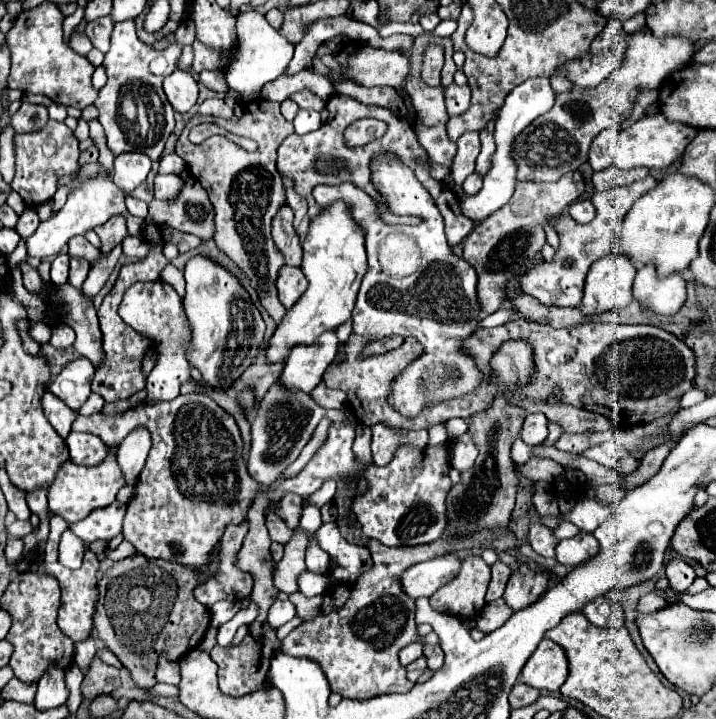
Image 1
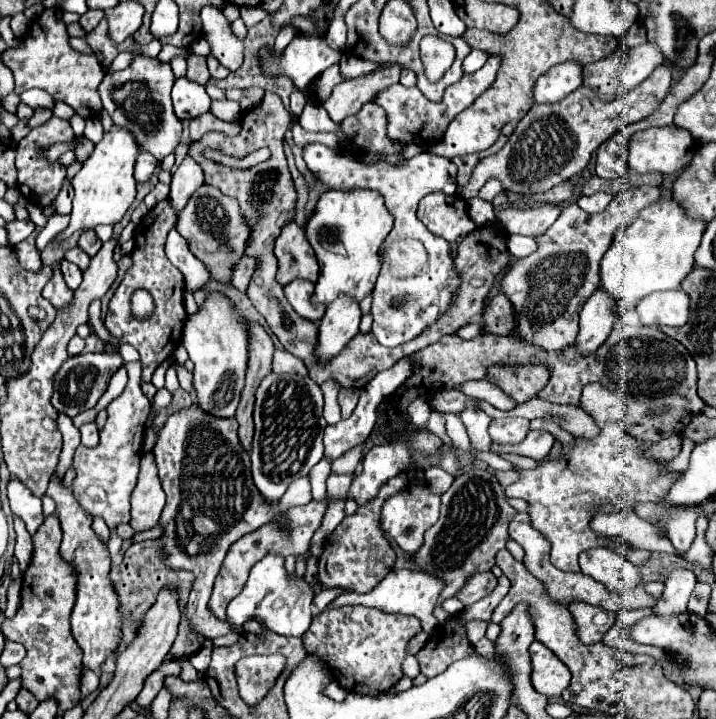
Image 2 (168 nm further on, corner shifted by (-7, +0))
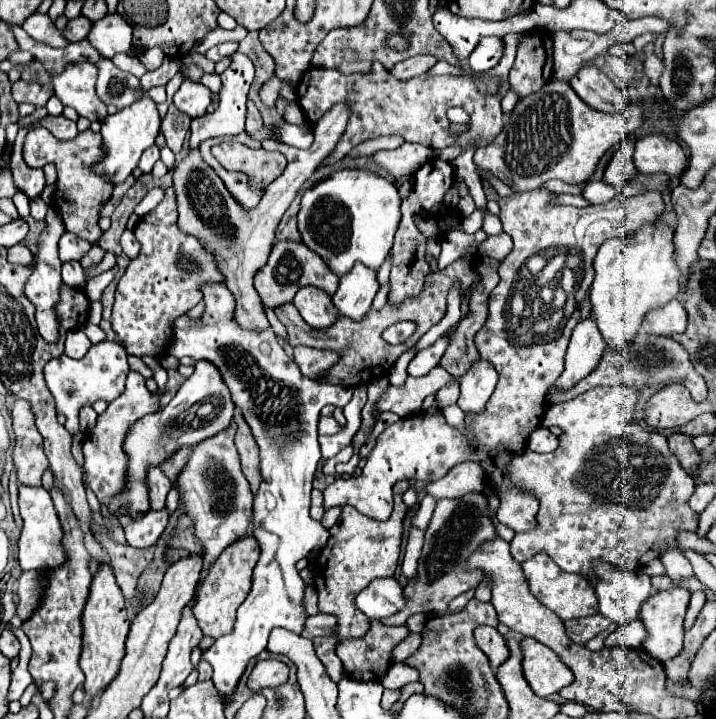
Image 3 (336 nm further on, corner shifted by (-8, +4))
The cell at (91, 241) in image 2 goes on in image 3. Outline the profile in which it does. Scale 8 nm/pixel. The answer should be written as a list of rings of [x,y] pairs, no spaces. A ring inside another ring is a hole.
[[[34,127],[30,129],[24,141],[24,161],[28,163],[28,167],[44,167],[46,163],[54,163],[58,169],[58,191],[54,195],[52,205],[60,211],[66,231],[78,235],[80,239],[92,245],[104,235],[102,229],[98,227],[98,209],[112,195],[110,183],[106,183],[106,179],[102,177],[92,175],[90,171],[94,159],[102,155],[98,147],[100,147],[100,135],[90,129],[78,133],[72,141],[58,141],[54,139],[54,135],[50,135],[50,131]]]

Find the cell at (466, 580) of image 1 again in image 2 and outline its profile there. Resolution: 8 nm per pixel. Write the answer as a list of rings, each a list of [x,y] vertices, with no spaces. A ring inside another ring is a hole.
[[[489,571],[489,573],[477,573],[473,575],[465,587],[457,593],[457,599],[463,603],[463,605],[471,605],[479,599],[483,599],[485,595],[489,595],[497,585],[497,577]]]

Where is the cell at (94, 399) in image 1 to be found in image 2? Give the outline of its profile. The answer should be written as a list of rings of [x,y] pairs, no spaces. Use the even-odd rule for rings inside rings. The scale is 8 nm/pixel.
[[[125,363],[129,383],[125,391],[113,399],[107,407],[107,423],[101,431],[101,439],[97,447],[79,447],[73,457],[73,467],[77,477],[73,481],[73,493],[81,507],[91,513],[92,517],[103,517],[110,529],[110,539],[107,547],[110,555],[118,554],[123,540],[115,533],[117,525],[129,521],[131,515],[131,493],[137,483],[139,459],[141,459],[141,439],[145,435],[145,421],[149,415],[151,401],[141,391],[141,363]]]

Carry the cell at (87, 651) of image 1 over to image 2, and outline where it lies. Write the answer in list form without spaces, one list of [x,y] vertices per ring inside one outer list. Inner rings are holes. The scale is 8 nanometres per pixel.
[[[85,669],[85,671],[83,671],[83,679],[81,679],[81,695],[87,697],[87,695],[93,693],[97,687],[99,687],[99,675],[93,673],[93,671],[89,671],[89,669]]]

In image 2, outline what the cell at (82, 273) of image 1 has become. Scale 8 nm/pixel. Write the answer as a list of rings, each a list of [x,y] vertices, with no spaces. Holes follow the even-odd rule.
[[[73,247],[73,249],[69,249],[69,251],[65,253],[65,259],[71,261],[71,263],[75,263],[81,271],[85,271],[85,267],[89,267],[89,255],[87,255],[81,247]]]

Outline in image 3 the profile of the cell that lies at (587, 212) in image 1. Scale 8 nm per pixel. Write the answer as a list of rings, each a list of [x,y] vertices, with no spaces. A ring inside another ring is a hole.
[[[590,181],[586,187],[584,187],[584,193],[582,197],[590,203],[590,205],[600,205],[600,203],[608,203],[612,197],[616,195],[616,189],[606,185],[604,181]]]

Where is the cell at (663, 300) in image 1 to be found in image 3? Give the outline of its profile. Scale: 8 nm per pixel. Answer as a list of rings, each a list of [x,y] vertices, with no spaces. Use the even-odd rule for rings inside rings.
[[[672,299],[666,305],[648,311],[642,321],[642,329],[652,335],[672,335],[682,333],[686,329],[686,321],[686,309],[678,299]]]

